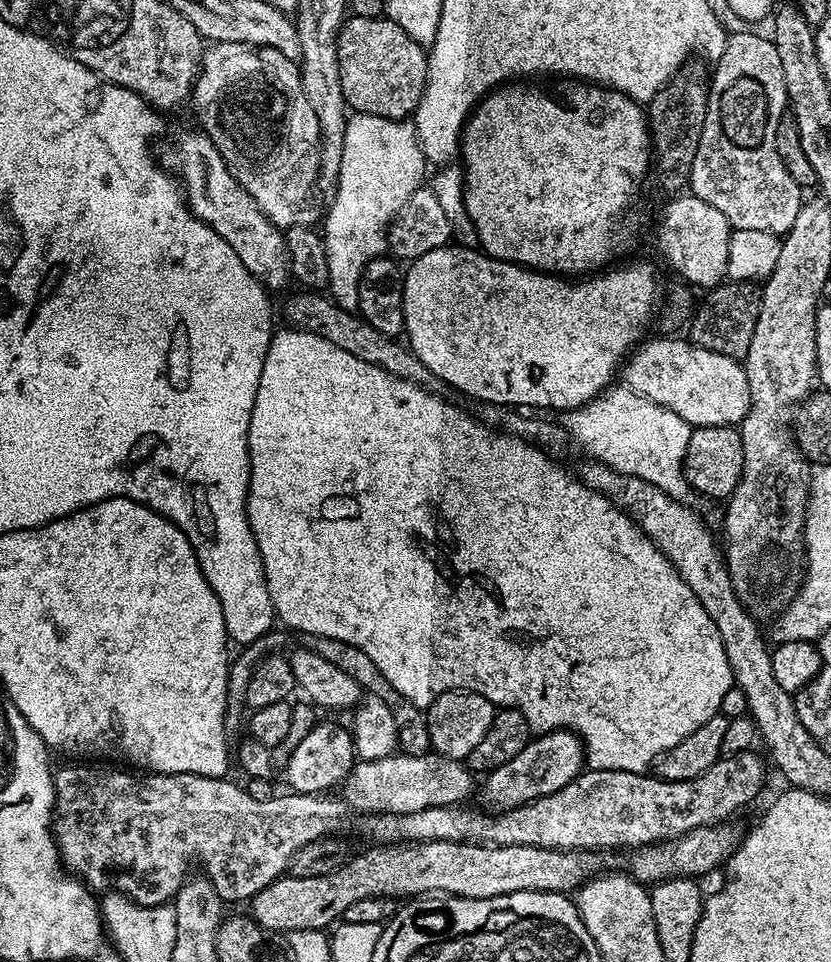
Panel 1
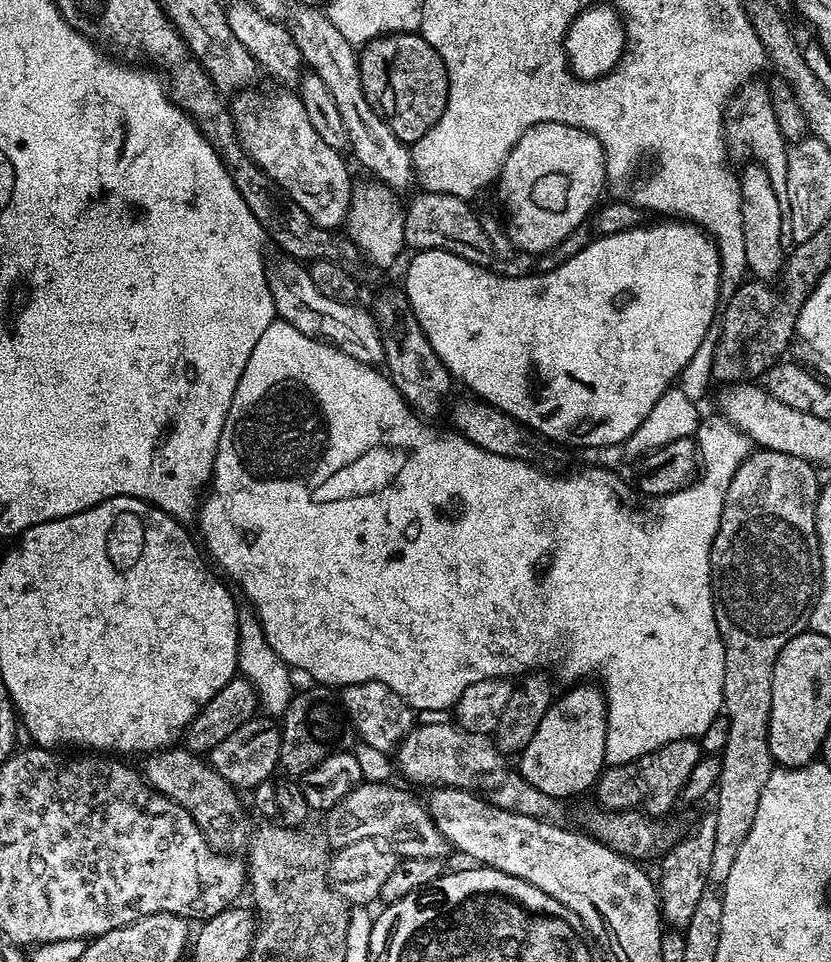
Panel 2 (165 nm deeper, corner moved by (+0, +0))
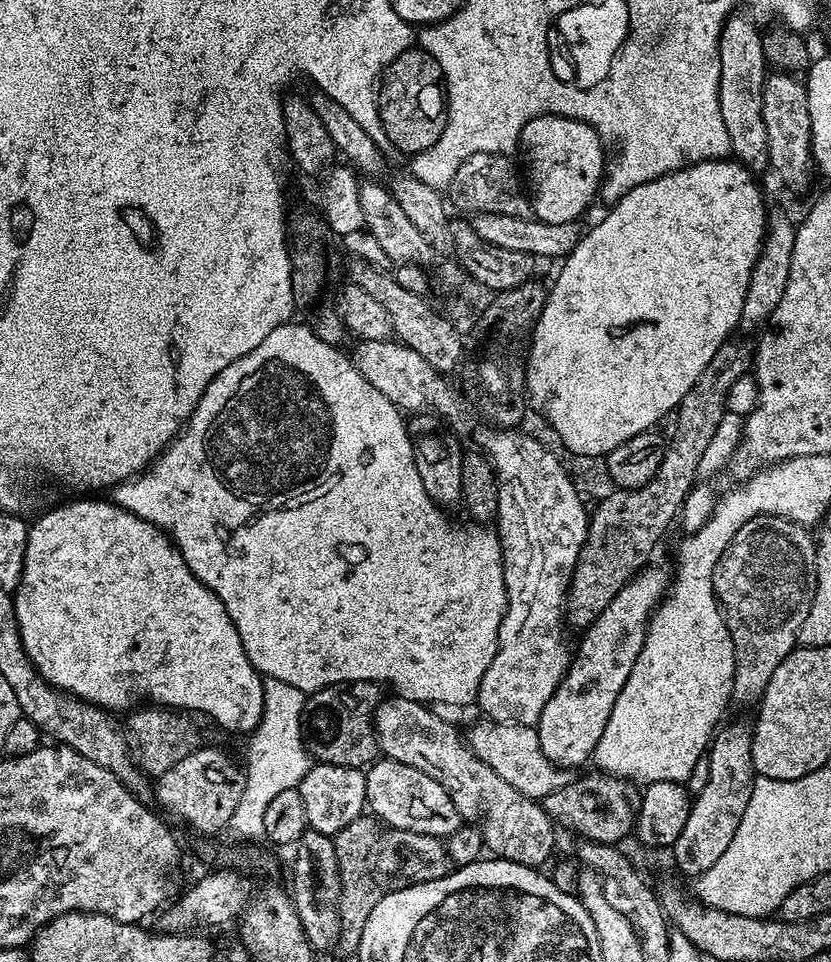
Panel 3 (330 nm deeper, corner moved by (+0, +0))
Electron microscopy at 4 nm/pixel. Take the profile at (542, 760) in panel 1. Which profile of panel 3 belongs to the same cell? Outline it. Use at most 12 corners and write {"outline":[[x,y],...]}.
{"outline":[[641,568],[583,629],[534,725],[559,768],[589,763],[642,654],[669,569]]}

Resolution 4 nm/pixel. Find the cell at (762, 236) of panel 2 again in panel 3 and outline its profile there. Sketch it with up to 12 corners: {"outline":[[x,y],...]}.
{"outline":[[761,29],[720,31],[718,106],[731,155],[769,167]]}

